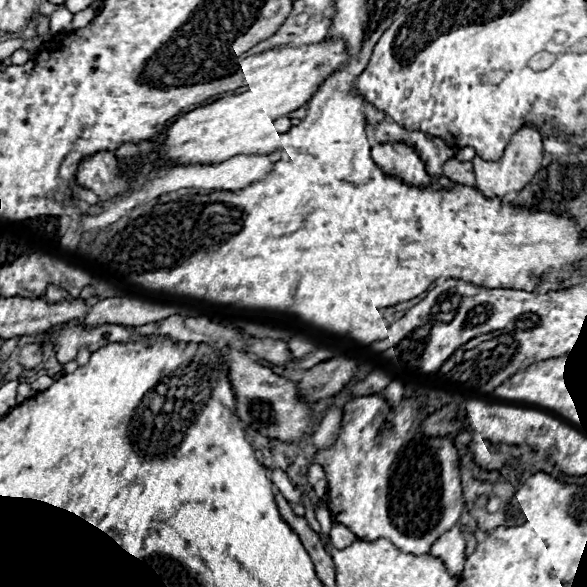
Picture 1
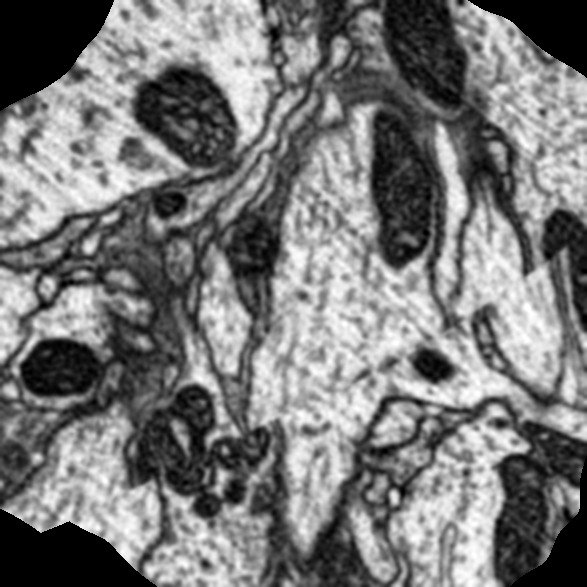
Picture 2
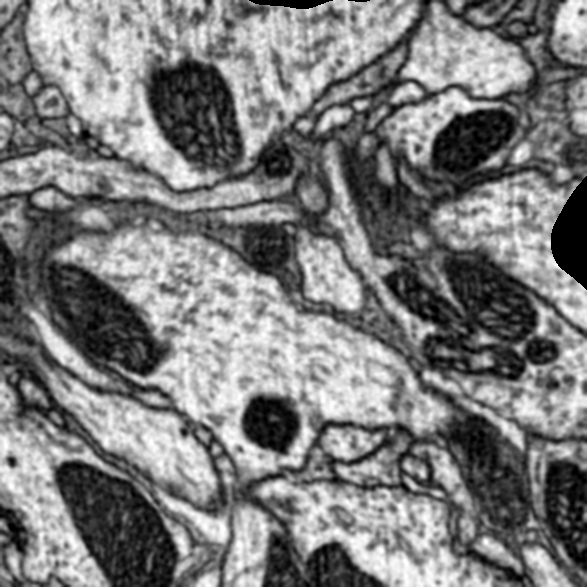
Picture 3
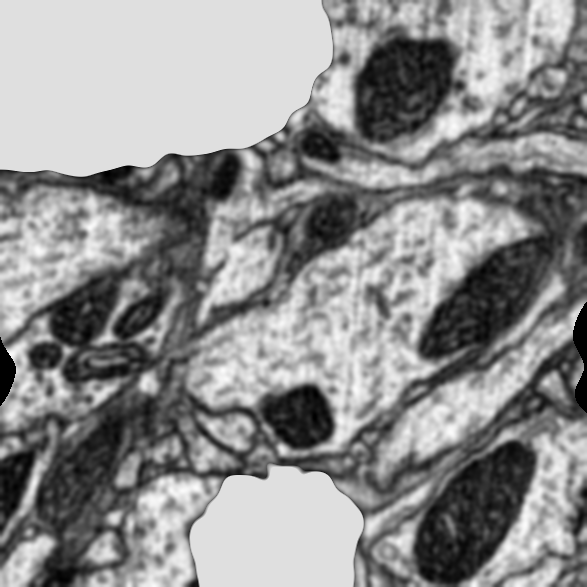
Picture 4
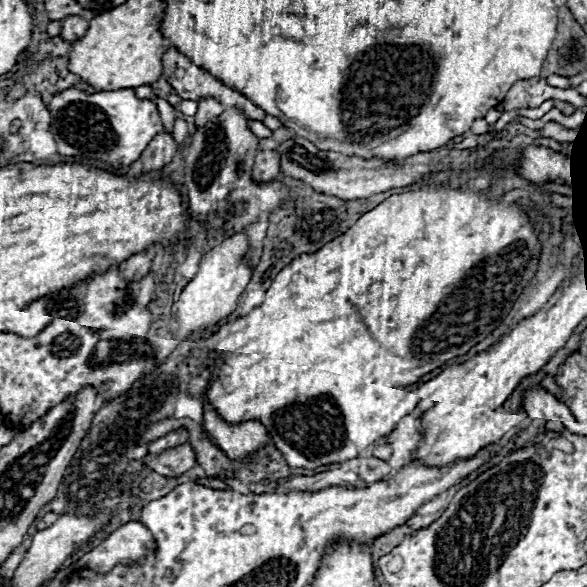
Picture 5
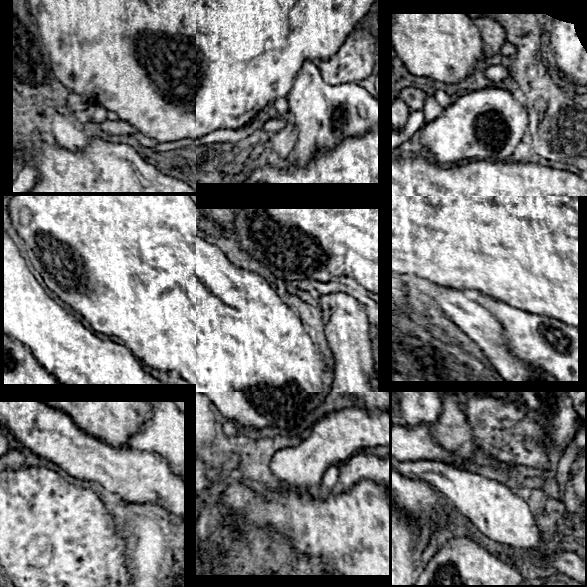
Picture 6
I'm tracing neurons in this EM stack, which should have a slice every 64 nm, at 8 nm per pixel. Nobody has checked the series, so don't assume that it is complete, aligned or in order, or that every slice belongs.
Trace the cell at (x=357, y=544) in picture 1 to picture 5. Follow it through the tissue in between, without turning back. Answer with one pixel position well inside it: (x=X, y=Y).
(x=124, y=48)

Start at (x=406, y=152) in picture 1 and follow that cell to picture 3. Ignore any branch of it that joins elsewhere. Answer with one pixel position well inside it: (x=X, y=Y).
(x=343, y=443)

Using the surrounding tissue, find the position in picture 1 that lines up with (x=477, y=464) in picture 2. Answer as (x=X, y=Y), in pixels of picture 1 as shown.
(x=413, y=84)

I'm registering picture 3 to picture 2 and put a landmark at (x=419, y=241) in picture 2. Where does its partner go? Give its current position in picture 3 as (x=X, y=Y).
(x=147, y=369)

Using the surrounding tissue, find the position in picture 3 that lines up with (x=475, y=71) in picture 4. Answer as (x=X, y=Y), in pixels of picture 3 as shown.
(x=118, y=90)

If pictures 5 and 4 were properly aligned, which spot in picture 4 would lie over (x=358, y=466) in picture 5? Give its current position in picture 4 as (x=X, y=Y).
(x=345, y=451)

